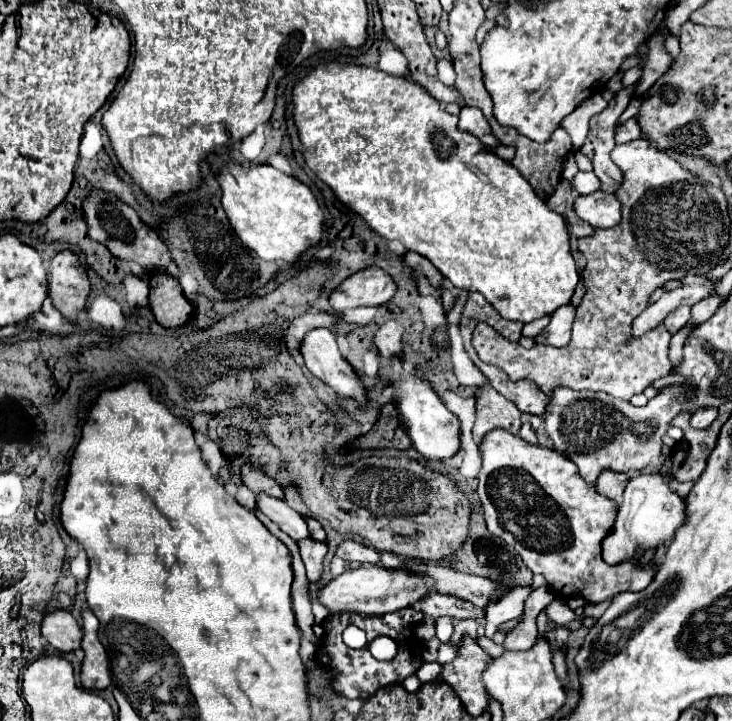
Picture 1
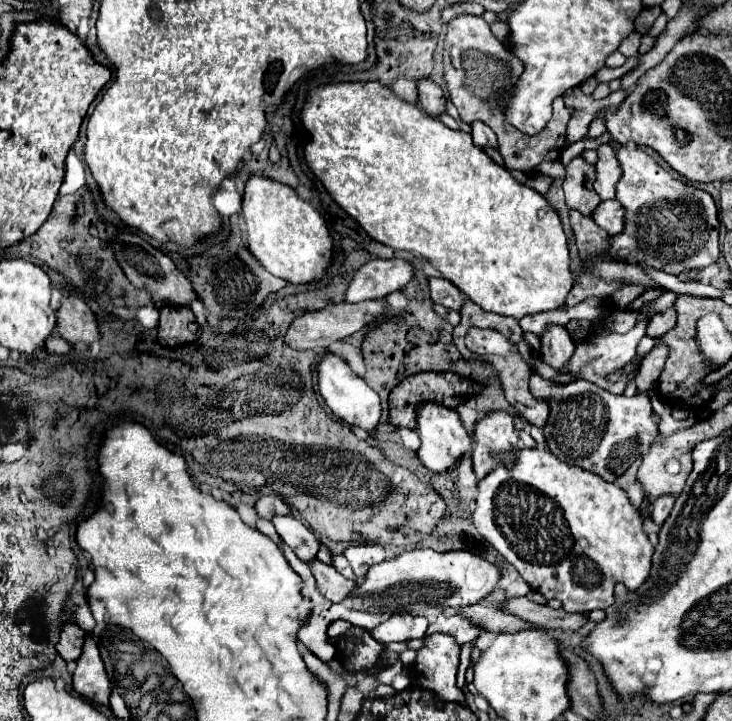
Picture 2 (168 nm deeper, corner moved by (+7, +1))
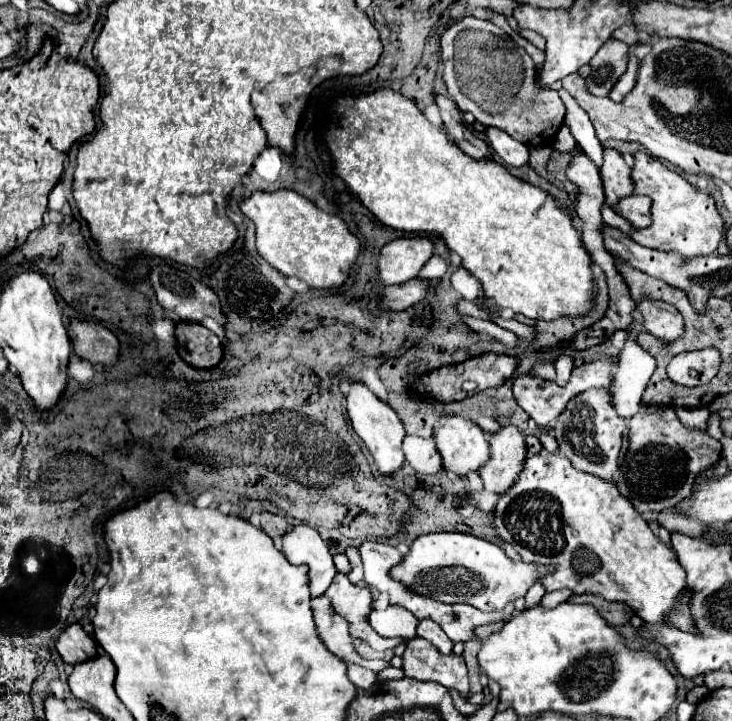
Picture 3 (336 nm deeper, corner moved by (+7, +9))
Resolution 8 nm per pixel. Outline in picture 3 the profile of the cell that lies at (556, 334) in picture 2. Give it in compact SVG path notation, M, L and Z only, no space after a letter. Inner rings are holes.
M559 355L555 359L555 369L557 369L557 381L559 381L559 385L567 385L571 369L573 369L573 359L569 355Z

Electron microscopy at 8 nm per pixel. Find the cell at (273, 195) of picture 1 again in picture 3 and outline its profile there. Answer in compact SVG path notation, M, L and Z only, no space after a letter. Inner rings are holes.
M279 189L279 191L255 191L251 197L241 201L241 211L247 219L255 223L255 239L257 239L257 251L259 255L273 265L277 271L283 275L295 275L301 281L305 281L309 287L317 289L329 289L329 287L339 287L345 283L351 265L357 259L359 253L359 239L351 235L343 219L337 215L329 215L323 209L315 207L309 199L303 195L291 191L291 189Z

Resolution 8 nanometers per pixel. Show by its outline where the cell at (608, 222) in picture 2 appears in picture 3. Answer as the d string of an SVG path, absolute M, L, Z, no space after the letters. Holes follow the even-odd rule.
M629 195L623 197L619 203L611 207L617 215L627 219L635 229L643 229L651 225L651 199L649 197L639 197L639 195Z

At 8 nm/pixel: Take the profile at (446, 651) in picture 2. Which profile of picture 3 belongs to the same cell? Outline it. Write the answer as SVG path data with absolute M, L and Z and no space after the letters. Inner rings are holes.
M423 637L407 641L407 649L403 653L403 673L411 679L435 681L447 689L455 689L461 697L469 695L469 679L463 657L455 653L443 655Z

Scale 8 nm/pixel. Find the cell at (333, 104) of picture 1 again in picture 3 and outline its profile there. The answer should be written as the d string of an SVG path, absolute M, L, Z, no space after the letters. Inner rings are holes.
M377 89L371 93L361 93L361 95L339 95L337 99L333 99L331 107L327 109L327 117L331 119L327 129L323 131L323 143L333 159L333 173L345 181L345 185L349 187L349 191L361 201L361 205L365 209L369 209L373 213L373 217L383 223L385 227L391 227L395 231L403 231L403 233L427 233L427 235L435 235L439 239L443 239L443 243L449 247L449 251L457 253L461 257L461 265L479 279L483 293L487 299L493 299L497 303L497 307L501 309L513 309L515 313L521 313L529 319L543 319L543 321L551 321L557 319L559 315L583 315L591 309L591 301L595 297L595 283L591 281L591 257L585 251L583 243L581 243L581 233L573 227L571 219L559 209L559 205L555 203L553 195L549 195L547 191L513 177L503 165L499 165L493 159L485 159L485 161L477 161L473 157L469 157L463 149L459 149L459 145L455 141L451 141L447 137L447 133L439 127L435 127L419 109L413 101L409 101L407 97L403 97L401 93L393 91L393 89Z

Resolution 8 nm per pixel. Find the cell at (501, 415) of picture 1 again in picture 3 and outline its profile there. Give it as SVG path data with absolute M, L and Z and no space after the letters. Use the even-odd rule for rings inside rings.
M507 425L491 435L489 445L491 457L487 465L479 469L479 475L487 491L503 493L513 485L513 481L517 479L525 465L527 459L525 435L515 425Z

